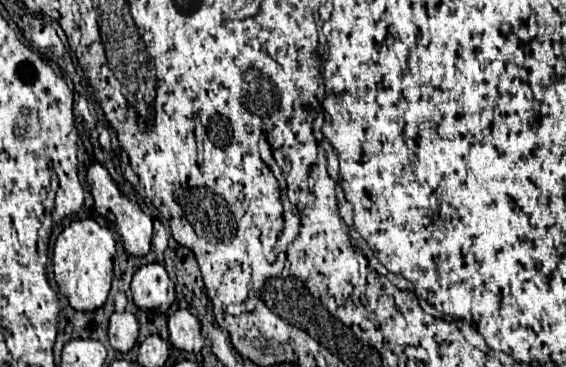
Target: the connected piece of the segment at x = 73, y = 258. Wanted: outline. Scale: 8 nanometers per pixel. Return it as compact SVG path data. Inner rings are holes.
M74 220L62 230L56 240L52 266L60 292L68 298L74 310L98 310L110 292L112 282L112 258L114 258L116 240L108 228L102 228L94 220Z

